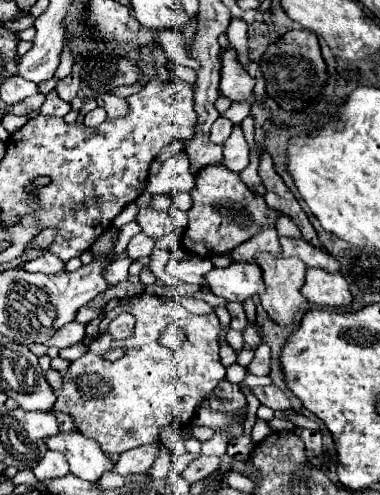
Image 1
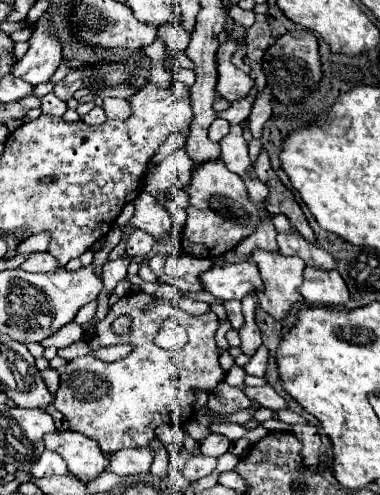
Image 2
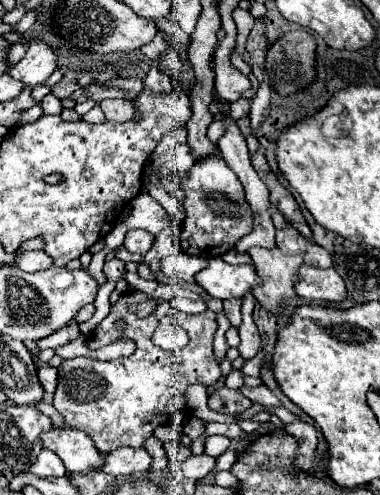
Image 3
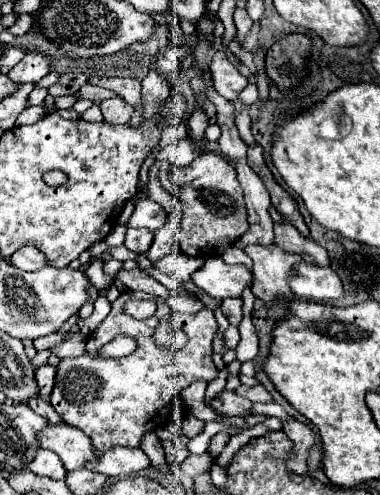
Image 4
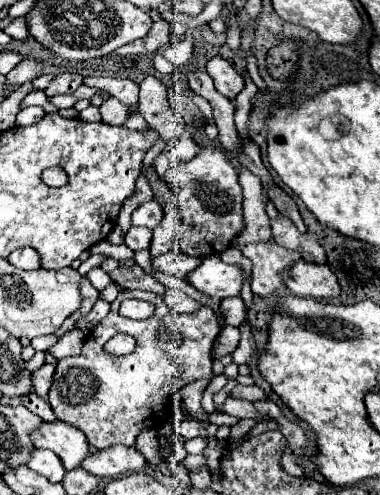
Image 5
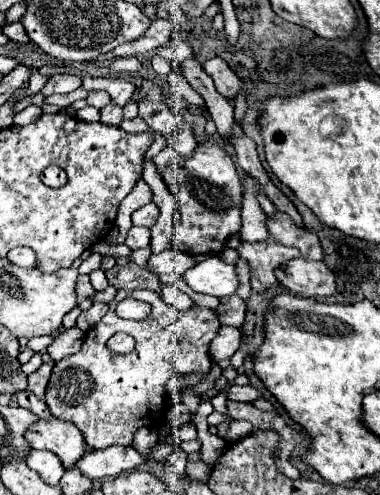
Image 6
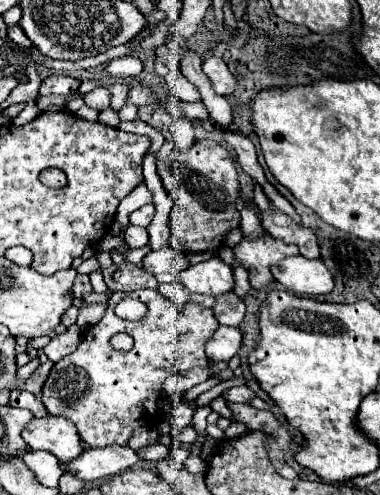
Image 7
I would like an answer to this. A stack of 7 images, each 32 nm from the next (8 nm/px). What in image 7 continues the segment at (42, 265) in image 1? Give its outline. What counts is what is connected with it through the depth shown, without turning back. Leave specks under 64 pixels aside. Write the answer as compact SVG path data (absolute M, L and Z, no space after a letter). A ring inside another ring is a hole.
M12 246L12 248L6 250L4 258L8 258L10 262L16 262L16 264L30 266L30 262L32 262L32 252L28 252L24 246Z

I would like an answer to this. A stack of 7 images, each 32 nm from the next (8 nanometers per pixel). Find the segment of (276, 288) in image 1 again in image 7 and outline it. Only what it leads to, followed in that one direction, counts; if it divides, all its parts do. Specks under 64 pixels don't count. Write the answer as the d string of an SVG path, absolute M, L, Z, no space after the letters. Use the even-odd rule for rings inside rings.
M264 234L254 240L242 238L232 248L232 252L234 252L236 262L248 270L250 286L260 288L260 286L274 282L270 266L288 258L288 256L298 254L298 248L296 248L296 244L286 244L284 240Z

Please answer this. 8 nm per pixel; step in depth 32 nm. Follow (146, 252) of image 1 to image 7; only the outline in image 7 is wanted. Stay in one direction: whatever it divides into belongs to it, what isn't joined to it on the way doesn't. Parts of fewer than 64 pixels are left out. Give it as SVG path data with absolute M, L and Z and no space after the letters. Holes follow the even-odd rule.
M128 226L124 232L124 242L130 248L140 248L148 244L148 230L140 228L140 226Z

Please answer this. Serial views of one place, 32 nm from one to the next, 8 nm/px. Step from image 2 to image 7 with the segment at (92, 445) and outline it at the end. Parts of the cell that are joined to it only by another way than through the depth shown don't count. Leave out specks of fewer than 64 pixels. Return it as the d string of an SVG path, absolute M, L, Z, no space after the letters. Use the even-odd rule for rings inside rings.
M64 416L32 418L22 432L22 440L30 450L46 450L60 462L74 460L82 452L78 432Z

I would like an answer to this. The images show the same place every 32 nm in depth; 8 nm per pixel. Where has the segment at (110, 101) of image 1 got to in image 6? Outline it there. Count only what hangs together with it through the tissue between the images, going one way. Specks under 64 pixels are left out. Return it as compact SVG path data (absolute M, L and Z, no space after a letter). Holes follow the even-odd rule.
M110 102L106 108L100 110L100 120L110 126L120 126L122 124L122 108Z

